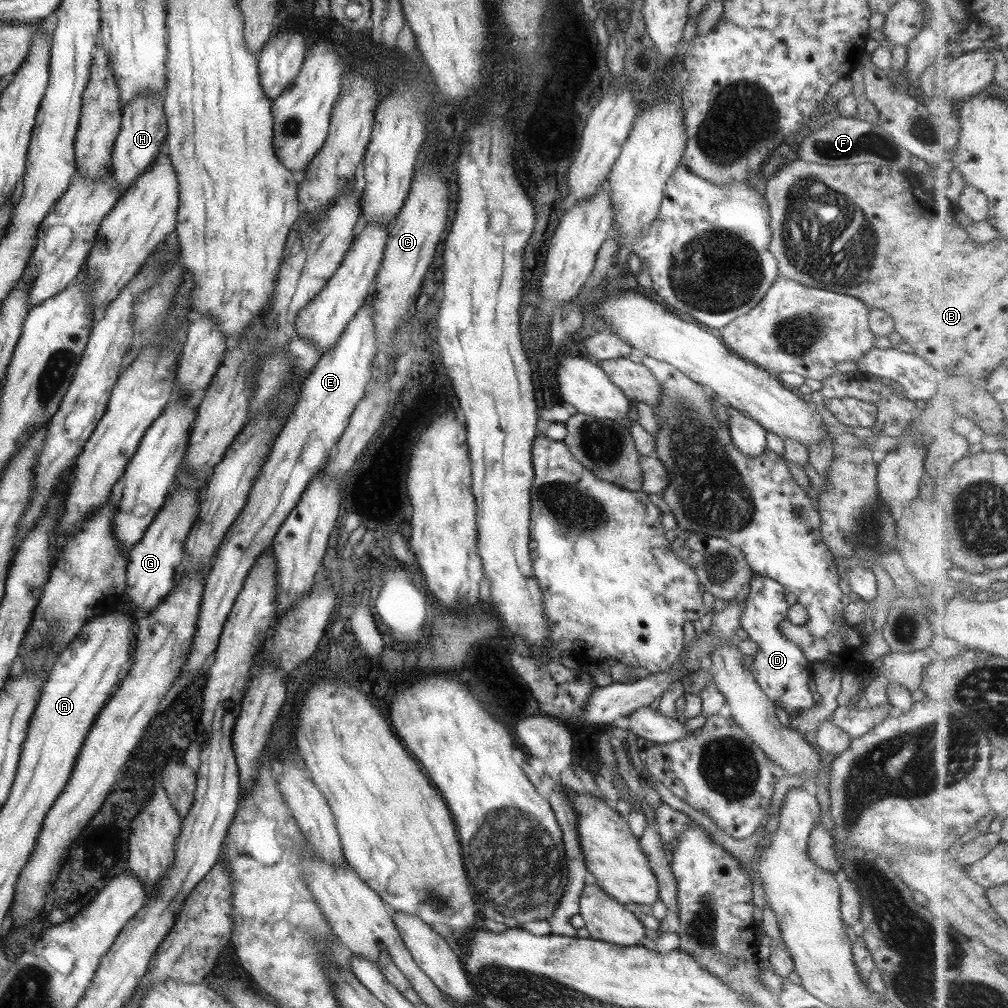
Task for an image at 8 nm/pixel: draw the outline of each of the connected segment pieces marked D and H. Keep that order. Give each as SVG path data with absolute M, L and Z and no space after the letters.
M756 575L751 576L749 585L750 591L744 600L740 628L747 634L747 639L757 644L758 648L748 670L761 692L774 706L779 706L788 716L805 711L815 705L812 692L807 687L811 678L809 661L803 657L803 651L783 638L778 630L779 622L787 618L788 605L784 596L786 592L774 580Z
M144 95L135 96L123 107L121 117L119 131L115 137L110 157L110 166L113 168L113 180L117 184L117 190L122 195L133 184L133 180L151 167L151 164L155 163L156 157L163 152L167 131L161 99Z

